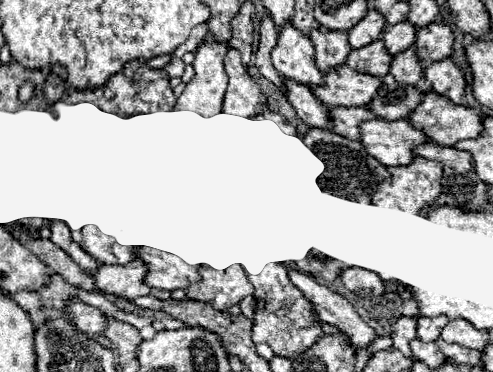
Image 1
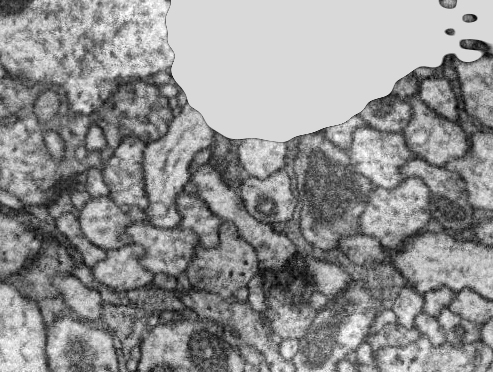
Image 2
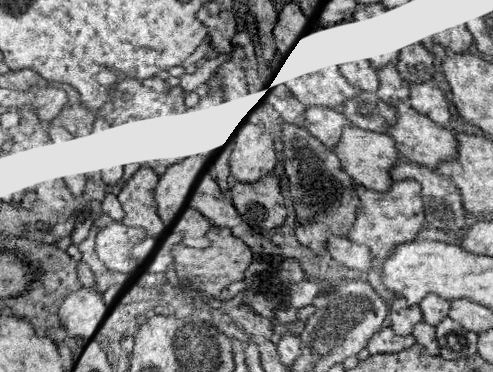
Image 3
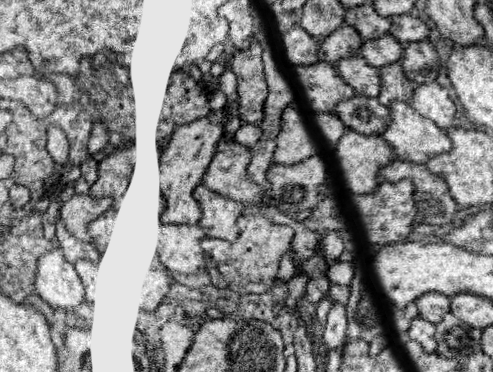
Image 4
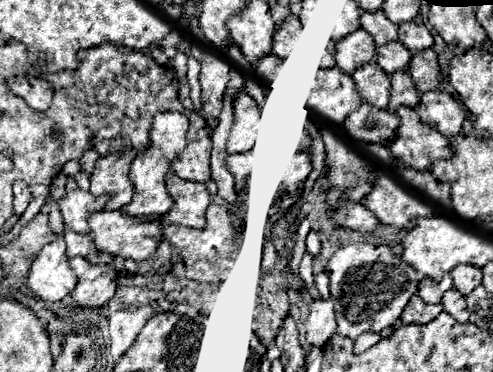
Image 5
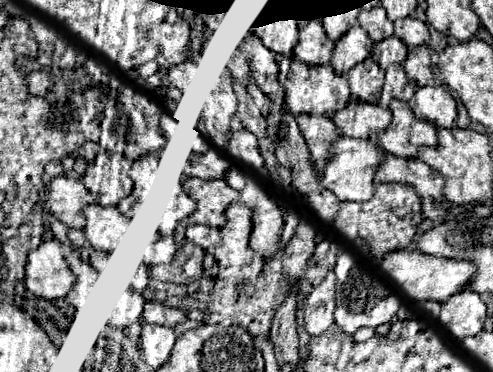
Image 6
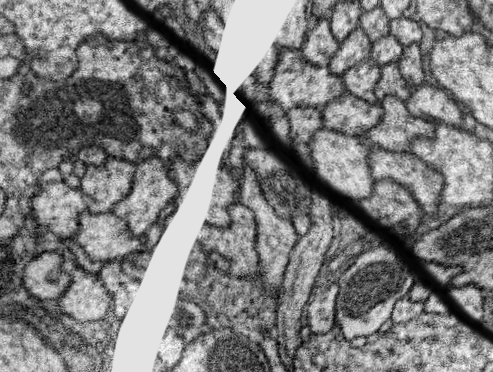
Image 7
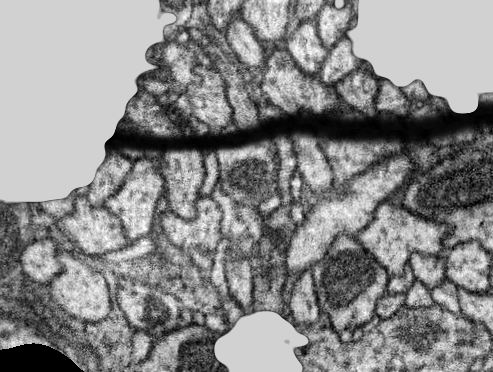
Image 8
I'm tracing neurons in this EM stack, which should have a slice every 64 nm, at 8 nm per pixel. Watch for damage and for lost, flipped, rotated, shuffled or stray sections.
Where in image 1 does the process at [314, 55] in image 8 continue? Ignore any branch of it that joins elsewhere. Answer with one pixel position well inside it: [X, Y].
[332, 49]

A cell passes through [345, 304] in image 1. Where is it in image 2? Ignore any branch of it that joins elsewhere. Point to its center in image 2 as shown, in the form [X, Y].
[328, 278]

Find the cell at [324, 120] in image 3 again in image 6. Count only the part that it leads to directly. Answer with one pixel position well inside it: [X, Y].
[320, 133]

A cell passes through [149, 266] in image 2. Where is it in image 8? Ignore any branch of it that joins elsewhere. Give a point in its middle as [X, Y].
[94, 231]

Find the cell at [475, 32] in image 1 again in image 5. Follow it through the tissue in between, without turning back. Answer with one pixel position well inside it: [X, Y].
[454, 16]

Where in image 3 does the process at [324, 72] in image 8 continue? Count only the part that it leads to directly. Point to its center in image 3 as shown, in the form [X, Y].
[342, 8]

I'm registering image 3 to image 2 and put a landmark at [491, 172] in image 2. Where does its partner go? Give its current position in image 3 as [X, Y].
[489, 181]

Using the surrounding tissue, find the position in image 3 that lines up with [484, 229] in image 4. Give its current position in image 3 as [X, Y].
[484, 230]

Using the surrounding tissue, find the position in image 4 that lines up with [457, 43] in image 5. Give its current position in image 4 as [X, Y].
[453, 34]

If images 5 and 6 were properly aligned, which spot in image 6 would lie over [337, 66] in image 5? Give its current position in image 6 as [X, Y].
[336, 66]

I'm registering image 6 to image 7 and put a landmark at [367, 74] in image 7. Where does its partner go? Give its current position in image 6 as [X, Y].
[368, 73]

